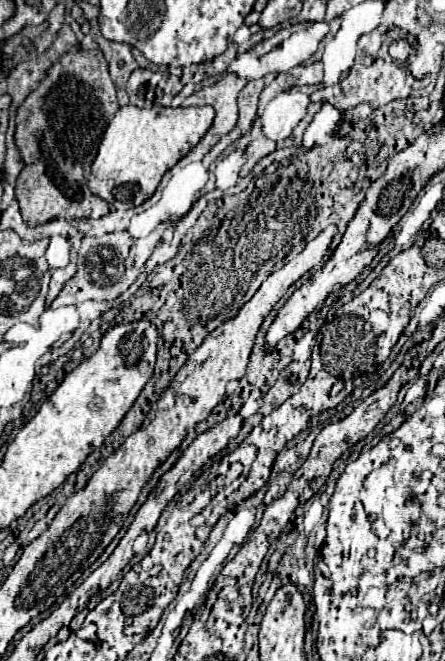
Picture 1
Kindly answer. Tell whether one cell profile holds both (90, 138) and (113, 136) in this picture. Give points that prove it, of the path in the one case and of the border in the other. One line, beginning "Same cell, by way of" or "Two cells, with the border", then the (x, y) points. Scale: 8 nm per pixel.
Two cells, with the border (110, 208), (107, 201), (94, 195), (89, 190), (88, 175), (90, 167), (96, 158), (104, 131), (106, 131), (110, 121), (115, 117), (119, 106)

